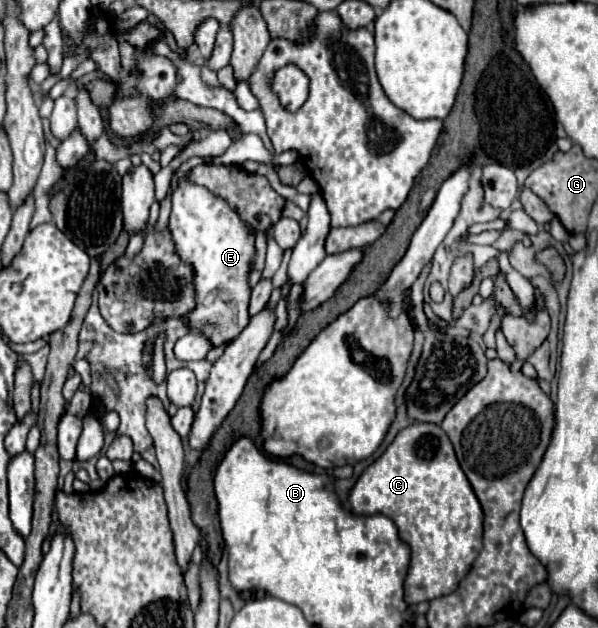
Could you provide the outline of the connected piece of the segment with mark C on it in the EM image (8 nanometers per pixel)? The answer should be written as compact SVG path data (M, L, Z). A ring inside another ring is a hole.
M414 423L404 427L392 445L360 475L348 501L358 515L382 513L390 517L398 525L402 541L410 545L412 563L404 581L404 599L410 605L454 593L482 549L482 507L456 461L448 435L436 423Z

